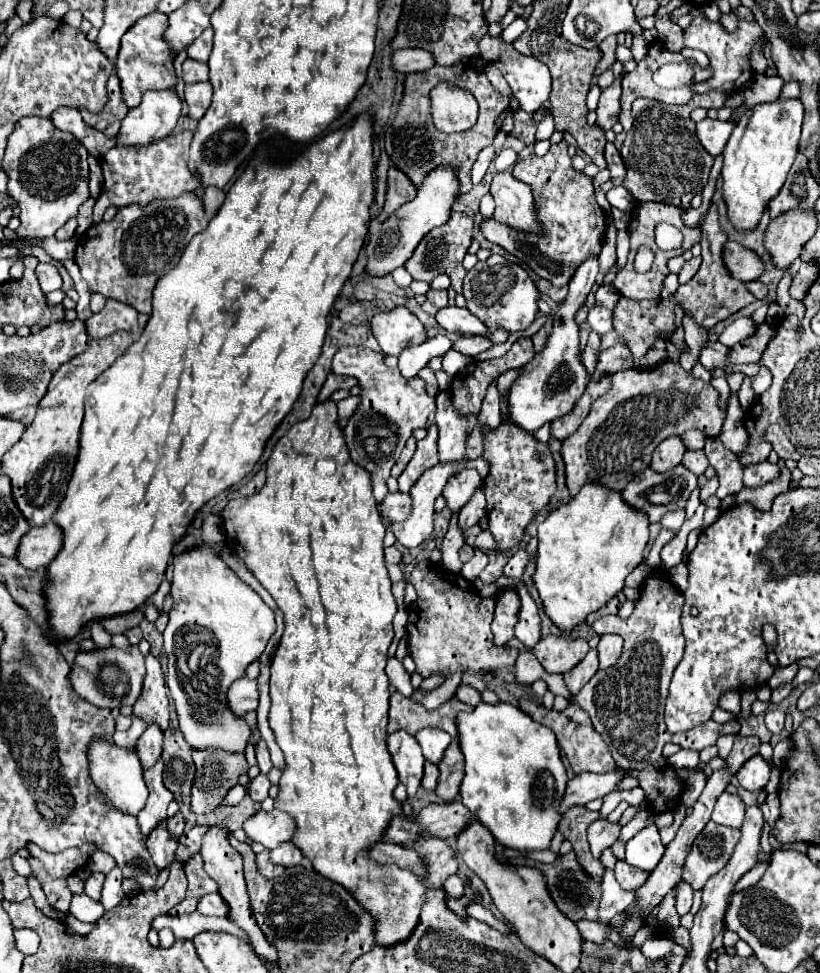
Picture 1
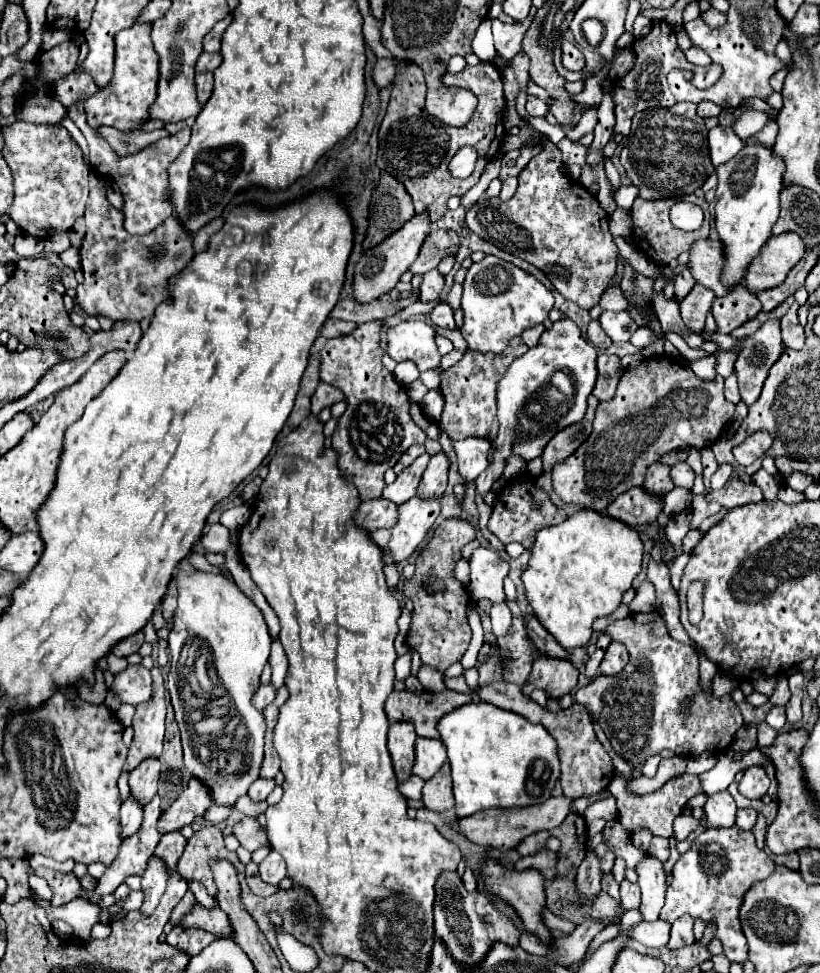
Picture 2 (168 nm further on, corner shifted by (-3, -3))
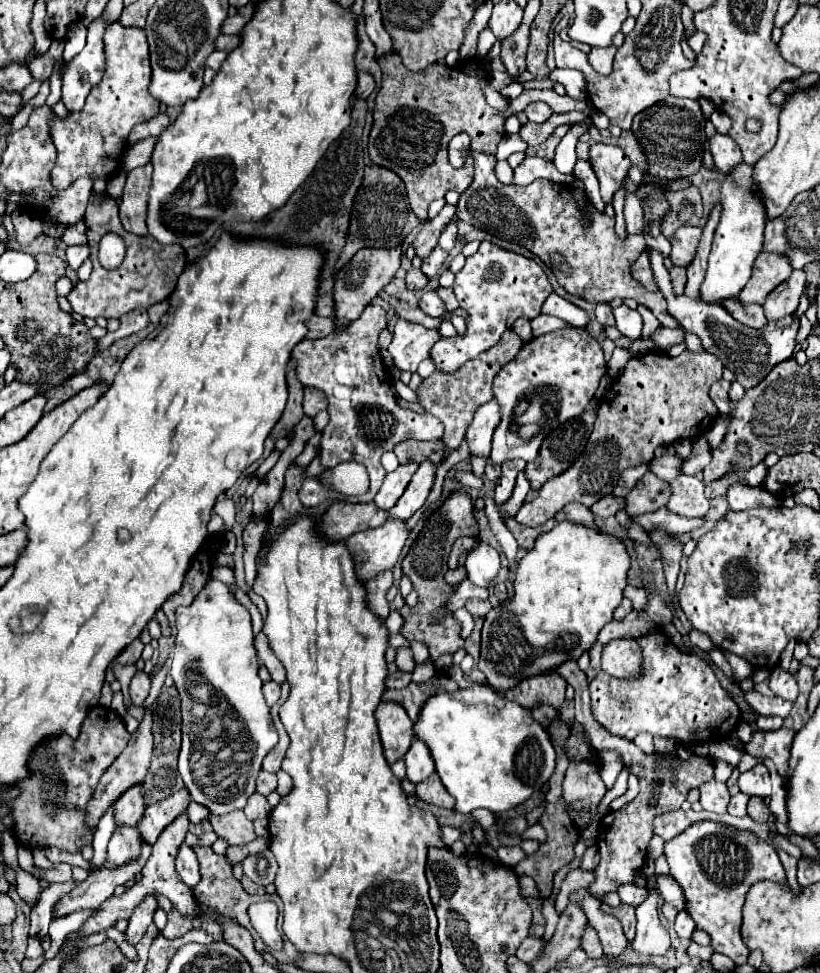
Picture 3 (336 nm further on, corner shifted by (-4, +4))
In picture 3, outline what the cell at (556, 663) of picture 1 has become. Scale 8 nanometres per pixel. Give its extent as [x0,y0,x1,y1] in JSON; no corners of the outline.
[503,670,567,708]

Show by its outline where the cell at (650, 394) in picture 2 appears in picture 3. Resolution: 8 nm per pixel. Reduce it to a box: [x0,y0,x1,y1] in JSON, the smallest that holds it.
[515,350,721,526]

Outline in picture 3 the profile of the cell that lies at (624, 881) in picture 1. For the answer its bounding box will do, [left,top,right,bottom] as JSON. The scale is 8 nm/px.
[617,884,647,906]

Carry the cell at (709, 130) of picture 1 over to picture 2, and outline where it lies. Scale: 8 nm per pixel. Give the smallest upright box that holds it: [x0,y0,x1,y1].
[708,125,744,167]

